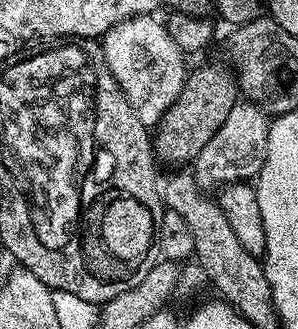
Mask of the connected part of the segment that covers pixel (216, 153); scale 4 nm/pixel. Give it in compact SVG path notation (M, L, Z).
M239 102L232 106L232 114L224 118L224 126L216 130L212 142L208 142L192 162L192 175L199 188L218 190L227 184L253 181L266 157L269 133L270 120L258 105Z

